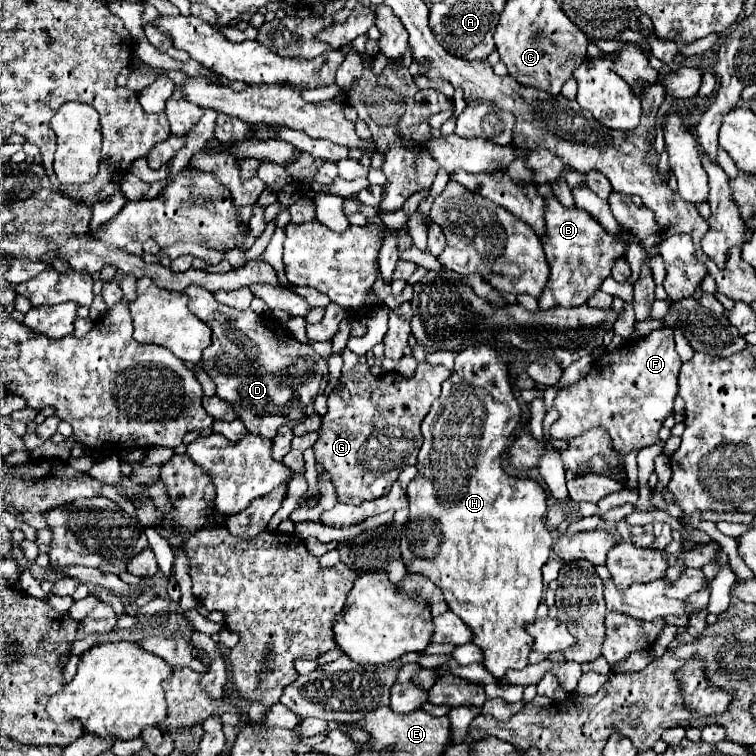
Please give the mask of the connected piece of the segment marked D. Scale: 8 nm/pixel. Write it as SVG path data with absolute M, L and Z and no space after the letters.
M188 286L186 294L192 314L212 330L212 344L204 350L202 368L214 380L218 398L230 402L248 432L272 440L280 426L294 426L314 412L314 398L328 386L326 358L316 354L312 346L292 338L274 318L258 316L250 308L240 312L224 306L200 286Z

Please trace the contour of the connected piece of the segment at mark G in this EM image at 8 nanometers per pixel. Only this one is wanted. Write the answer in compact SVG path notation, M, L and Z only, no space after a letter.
M348 348L342 352L342 358L344 388L332 392L328 398L328 412L318 430L314 452L324 470L332 474L338 500L344 504L360 504L386 494L402 468L416 464L422 446L420 422L440 396L442 382L454 372L444 366L418 362L410 378L398 372L384 372L376 378L368 366L358 364L358 356Z

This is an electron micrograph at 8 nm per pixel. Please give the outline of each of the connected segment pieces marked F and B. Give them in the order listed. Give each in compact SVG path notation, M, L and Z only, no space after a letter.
M662 328L662 330L652 330L648 336L638 338L638 340L630 340L628 344L624 344L622 348L614 350L614 352L604 352L600 358L594 360L592 370L588 372L586 378L582 378L576 384L570 384L566 388L562 388L556 394L554 400L554 408L558 410L558 420L552 424L550 434L552 438L576 438L582 436L584 432L588 432L590 428L604 428L608 432L608 436L612 438L612 448L618 454L618 468L610 468L606 464L606 458L602 454L592 456L586 462L586 468L592 474L598 476L608 476L614 480L626 478L626 464L624 458L630 452L638 452L646 446L656 444L658 438L658 430L662 428L662 422L672 416L672 408L674 408L674 398L678 394L678 372L680 372L682 360L674 350L674 338L672 338L672 330L670 328Z
M554 196L546 198L546 238L542 240L550 264L550 282L538 300L542 310L552 306L584 306L588 298L600 290L600 284L610 276L614 262L626 252L626 238L612 238L588 212L578 208L564 208Z

